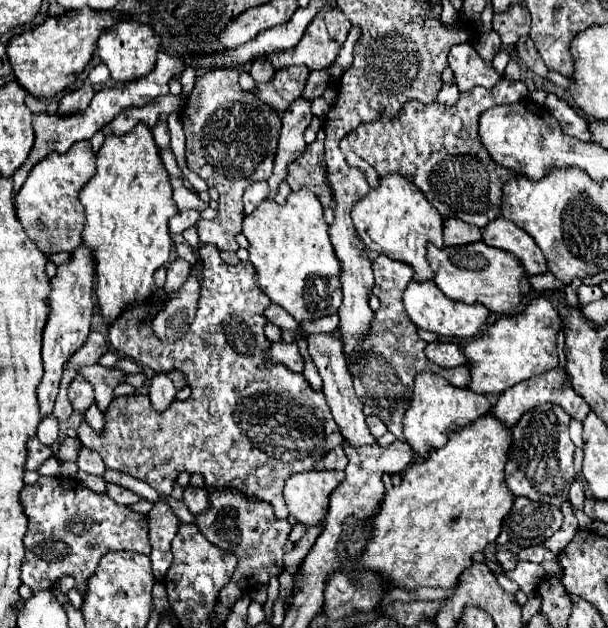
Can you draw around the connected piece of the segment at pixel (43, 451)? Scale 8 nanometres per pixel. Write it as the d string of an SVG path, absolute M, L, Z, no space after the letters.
M36 436L30 438L30 442L26 442L26 444L28 444L28 470L38 470L38 466L46 458L52 456L52 450L48 446L40 444L40 440Z

